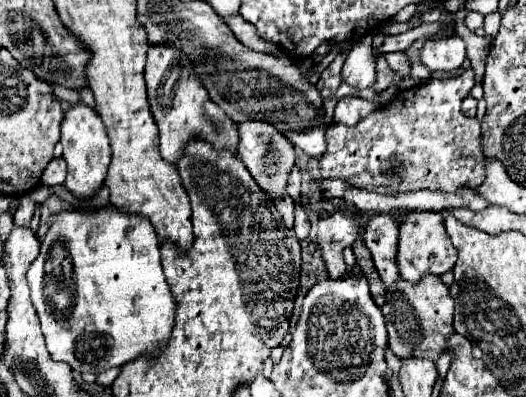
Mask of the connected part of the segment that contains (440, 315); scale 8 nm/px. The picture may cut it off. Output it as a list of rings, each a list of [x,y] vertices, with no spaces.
[[[422,275],[418,283],[410,283],[404,279],[394,281],[394,285],[386,291],[382,315],[388,329],[388,345],[396,353],[396,357],[418,355],[436,361],[438,353],[446,351],[446,339],[450,337],[450,331],[454,331],[454,301],[448,287],[436,275]]]

